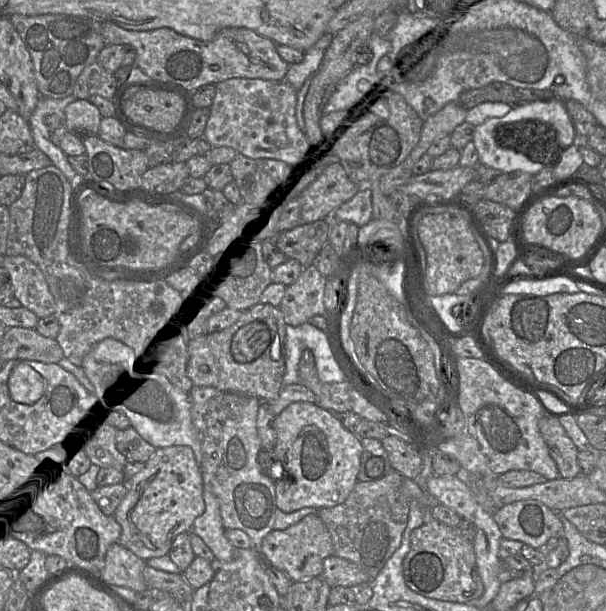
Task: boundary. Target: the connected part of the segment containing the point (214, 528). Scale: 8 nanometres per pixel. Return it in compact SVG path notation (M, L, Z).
M203 487L203 499L205 511L194 520L192 531L204 541L216 559L231 561L236 557L236 547L225 537L218 500L205 487Z

